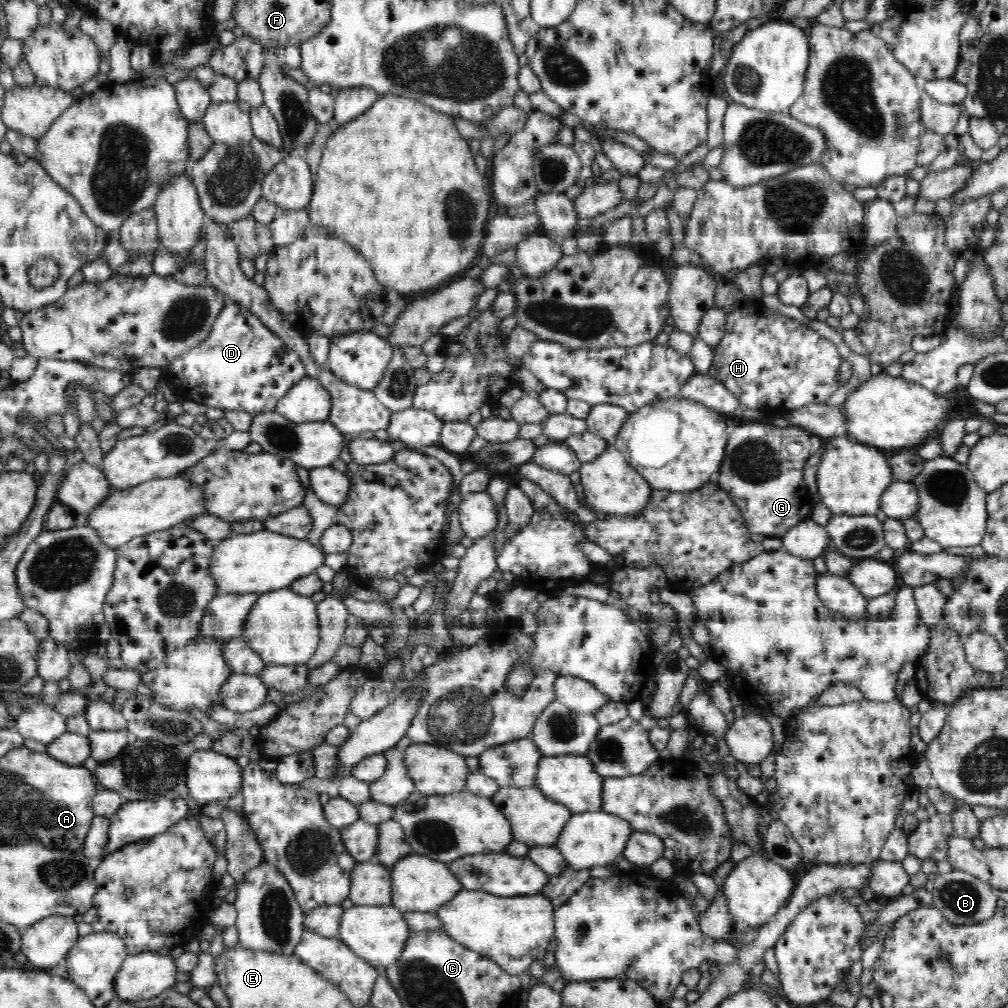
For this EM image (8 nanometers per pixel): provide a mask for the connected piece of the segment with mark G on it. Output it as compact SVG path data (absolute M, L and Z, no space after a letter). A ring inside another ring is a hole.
M763 412L751 419L751 423L738 422L731 428L717 484L744 515L750 534L781 538L795 524L811 518L813 494L808 493L803 483L803 468L806 460L823 448L822 440L794 424L785 428L772 425L773 413ZM790 442L794 444L792 452L786 449Z

